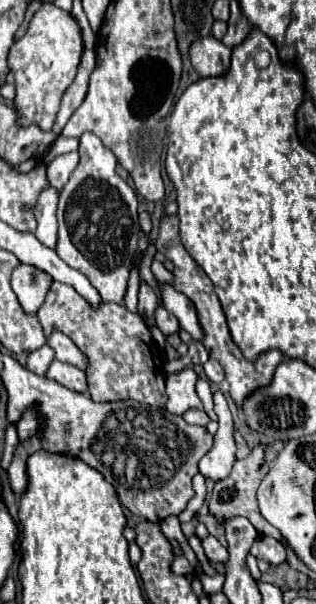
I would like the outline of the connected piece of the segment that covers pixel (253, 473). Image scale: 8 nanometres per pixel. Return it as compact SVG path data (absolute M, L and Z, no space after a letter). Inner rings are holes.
M253 448L251 454L243 460L237 460L235 466L233 466L233 472L229 474L229 478L221 480L215 484L215 490L213 490L213 496L209 500L209 512L219 520L219 522L225 522L229 518L235 518L235 516L243 516L243 518L249 518L249 522L255 526L255 530L261 534L261 536L271 536L271 538L277 538L281 540L283 544L285 538L281 536L281 532L277 528L273 528L259 512L259 504L257 504L257 486L259 482L265 478L265 474L269 472L269 464L265 466L265 454L263 454L263 448Z

